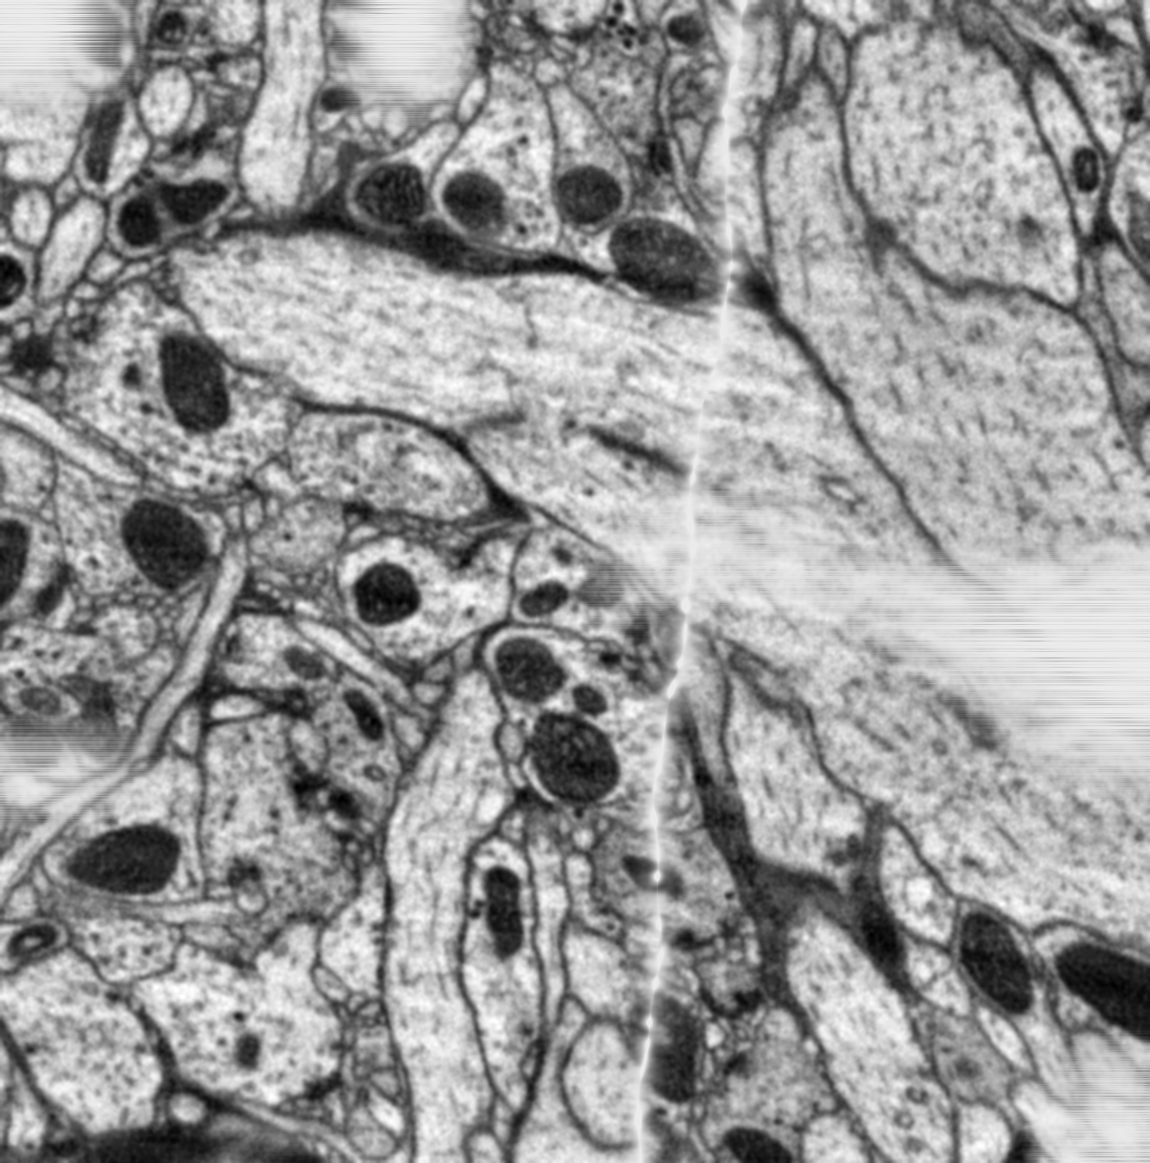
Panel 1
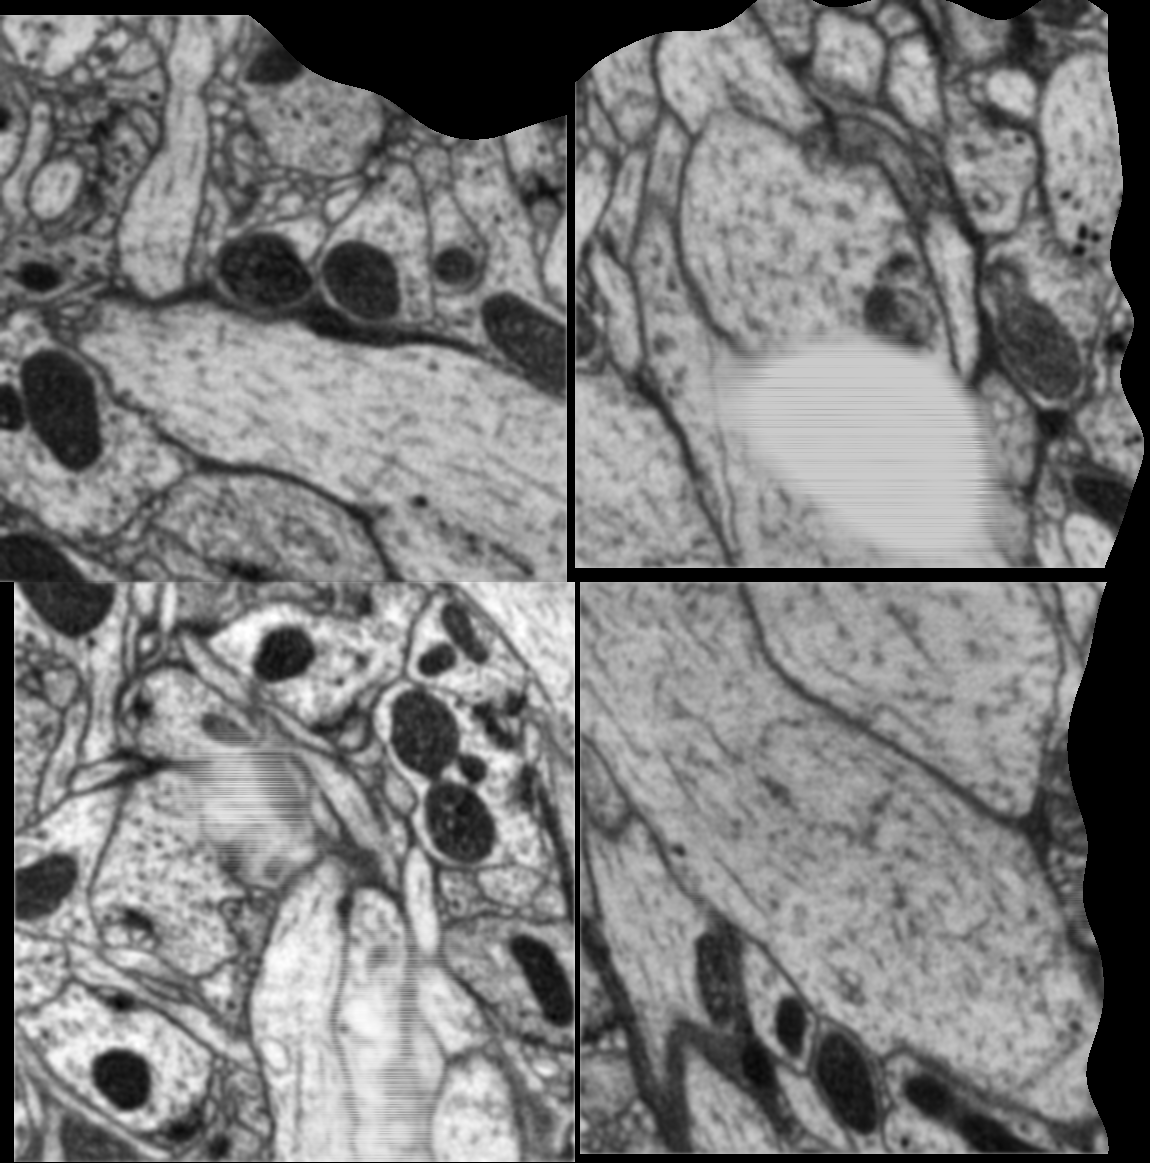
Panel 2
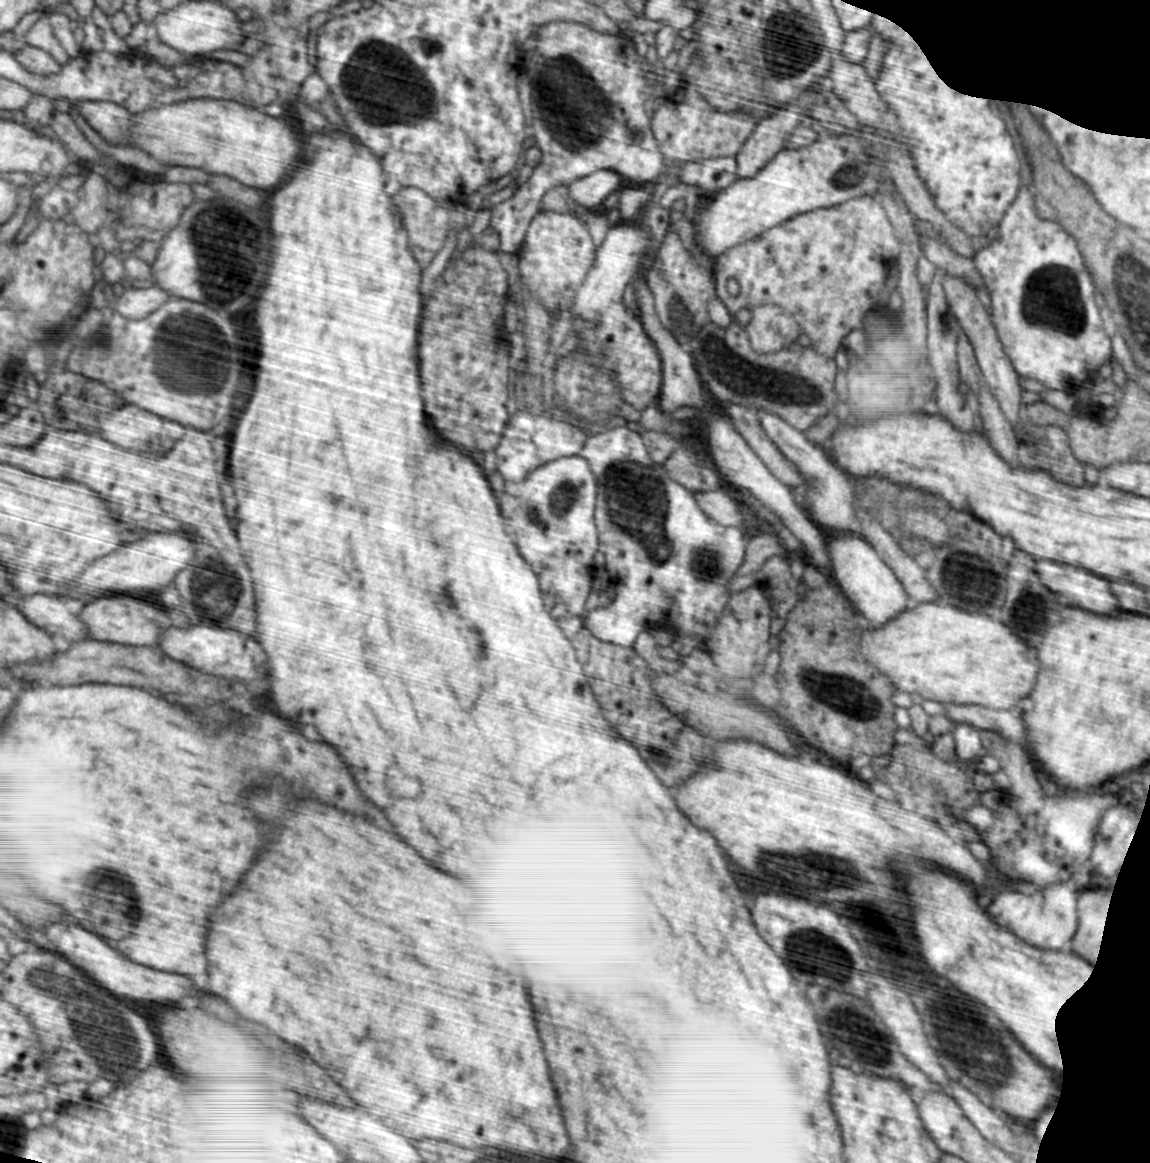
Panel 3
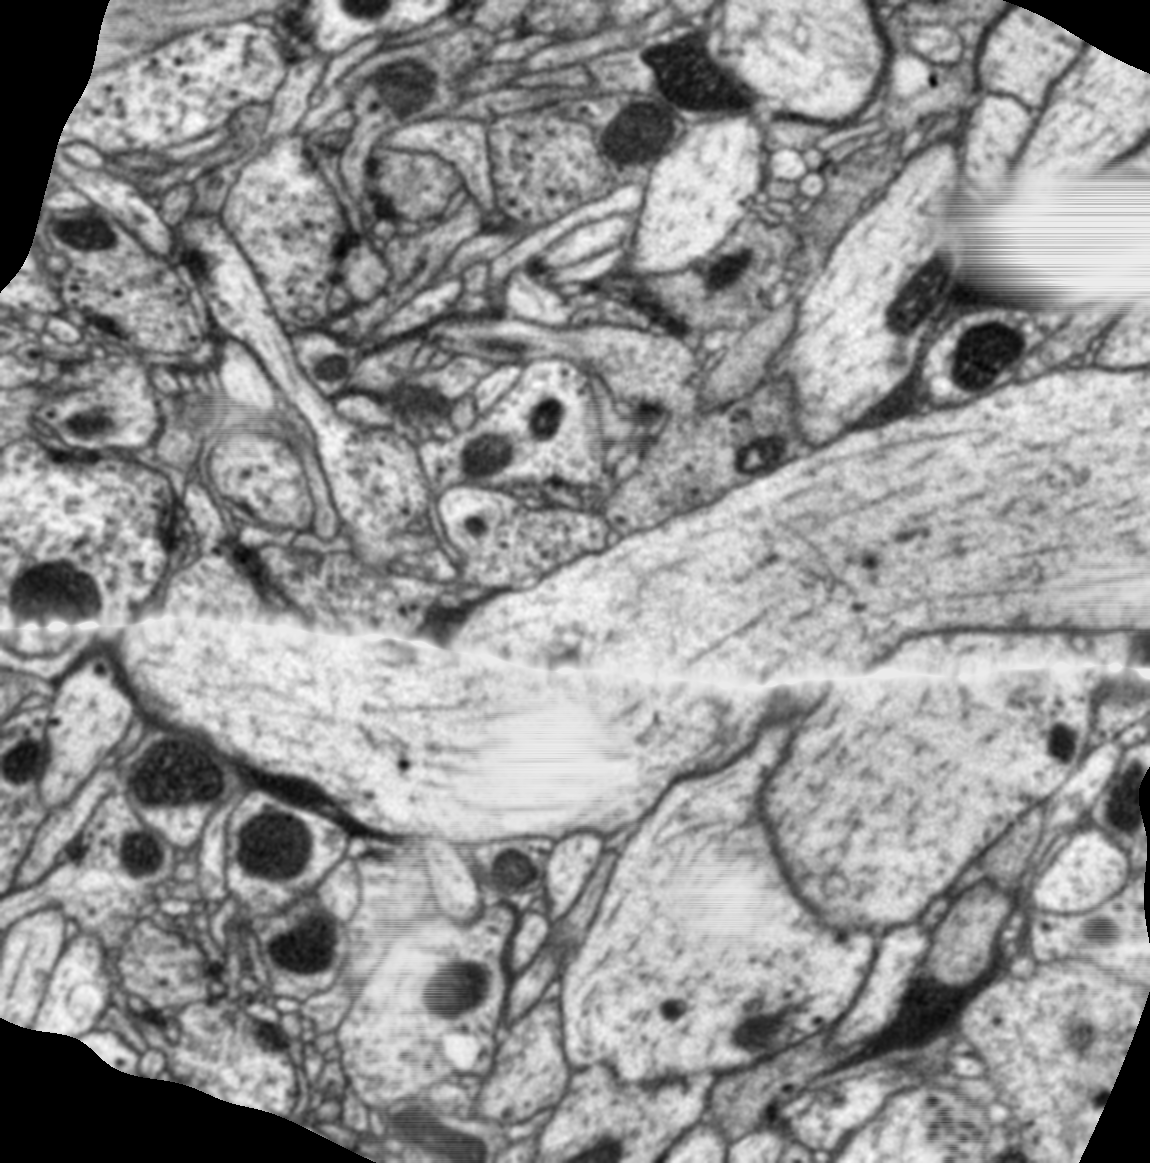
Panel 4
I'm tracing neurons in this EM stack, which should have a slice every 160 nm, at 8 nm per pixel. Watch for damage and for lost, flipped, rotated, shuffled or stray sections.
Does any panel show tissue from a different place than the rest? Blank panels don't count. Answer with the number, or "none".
none

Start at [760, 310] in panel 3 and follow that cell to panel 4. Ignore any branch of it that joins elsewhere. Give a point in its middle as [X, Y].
[363, 273]

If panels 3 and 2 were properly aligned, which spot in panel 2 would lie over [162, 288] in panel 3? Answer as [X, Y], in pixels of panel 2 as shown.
[308, 240]

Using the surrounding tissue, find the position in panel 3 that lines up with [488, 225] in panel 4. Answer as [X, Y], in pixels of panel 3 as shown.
[848, 457]

